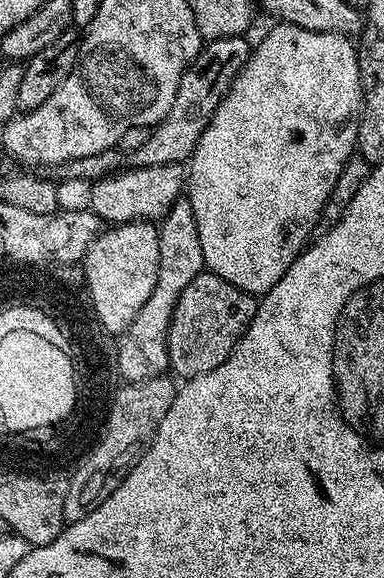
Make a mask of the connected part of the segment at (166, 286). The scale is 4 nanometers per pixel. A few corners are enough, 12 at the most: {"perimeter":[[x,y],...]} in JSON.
{"perimeter":[[195,211],[159,221],[159,279],[116,342],[129,382],[169,369],[167,335],[183,287],[204,269]]}

